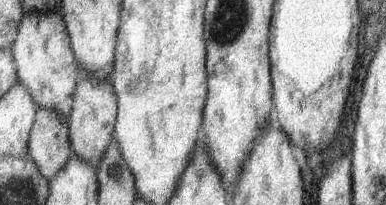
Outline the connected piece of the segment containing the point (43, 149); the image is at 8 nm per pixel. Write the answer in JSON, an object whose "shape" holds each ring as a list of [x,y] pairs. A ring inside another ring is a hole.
{"shape":[[[39,108],[30,135],[28,153],[43,177],[49,181],[57,177],[68,166],[74,153],[68,119],[63,118],[56,110]]]}

